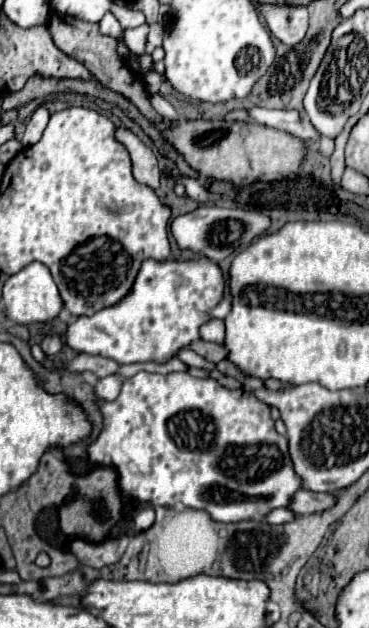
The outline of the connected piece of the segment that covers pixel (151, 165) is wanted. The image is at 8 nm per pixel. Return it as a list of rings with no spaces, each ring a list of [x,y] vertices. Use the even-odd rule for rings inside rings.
[[[119,128],[117,130],[117,138],[127,146],[129,154],[131,154],[131,160],[133,160],[133,176],[151,186],[153,190],[159,188],[159,180],[161,180],[161,170],[157,166],[157,158],[155,154],[151,152],[151,148],[147,148],[133,132],[125,130],[125,128]]]

